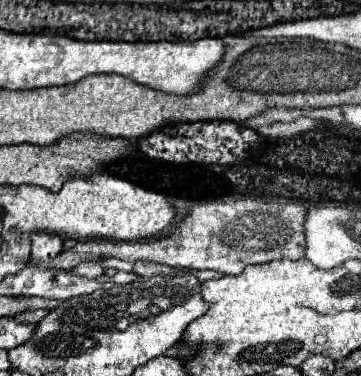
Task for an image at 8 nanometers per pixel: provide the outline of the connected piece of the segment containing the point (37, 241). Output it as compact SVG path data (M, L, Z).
M36 232L30 236L32 240L32 258L40 262L48 262L48 258L54 258L62 250L62 238L48 232Z

